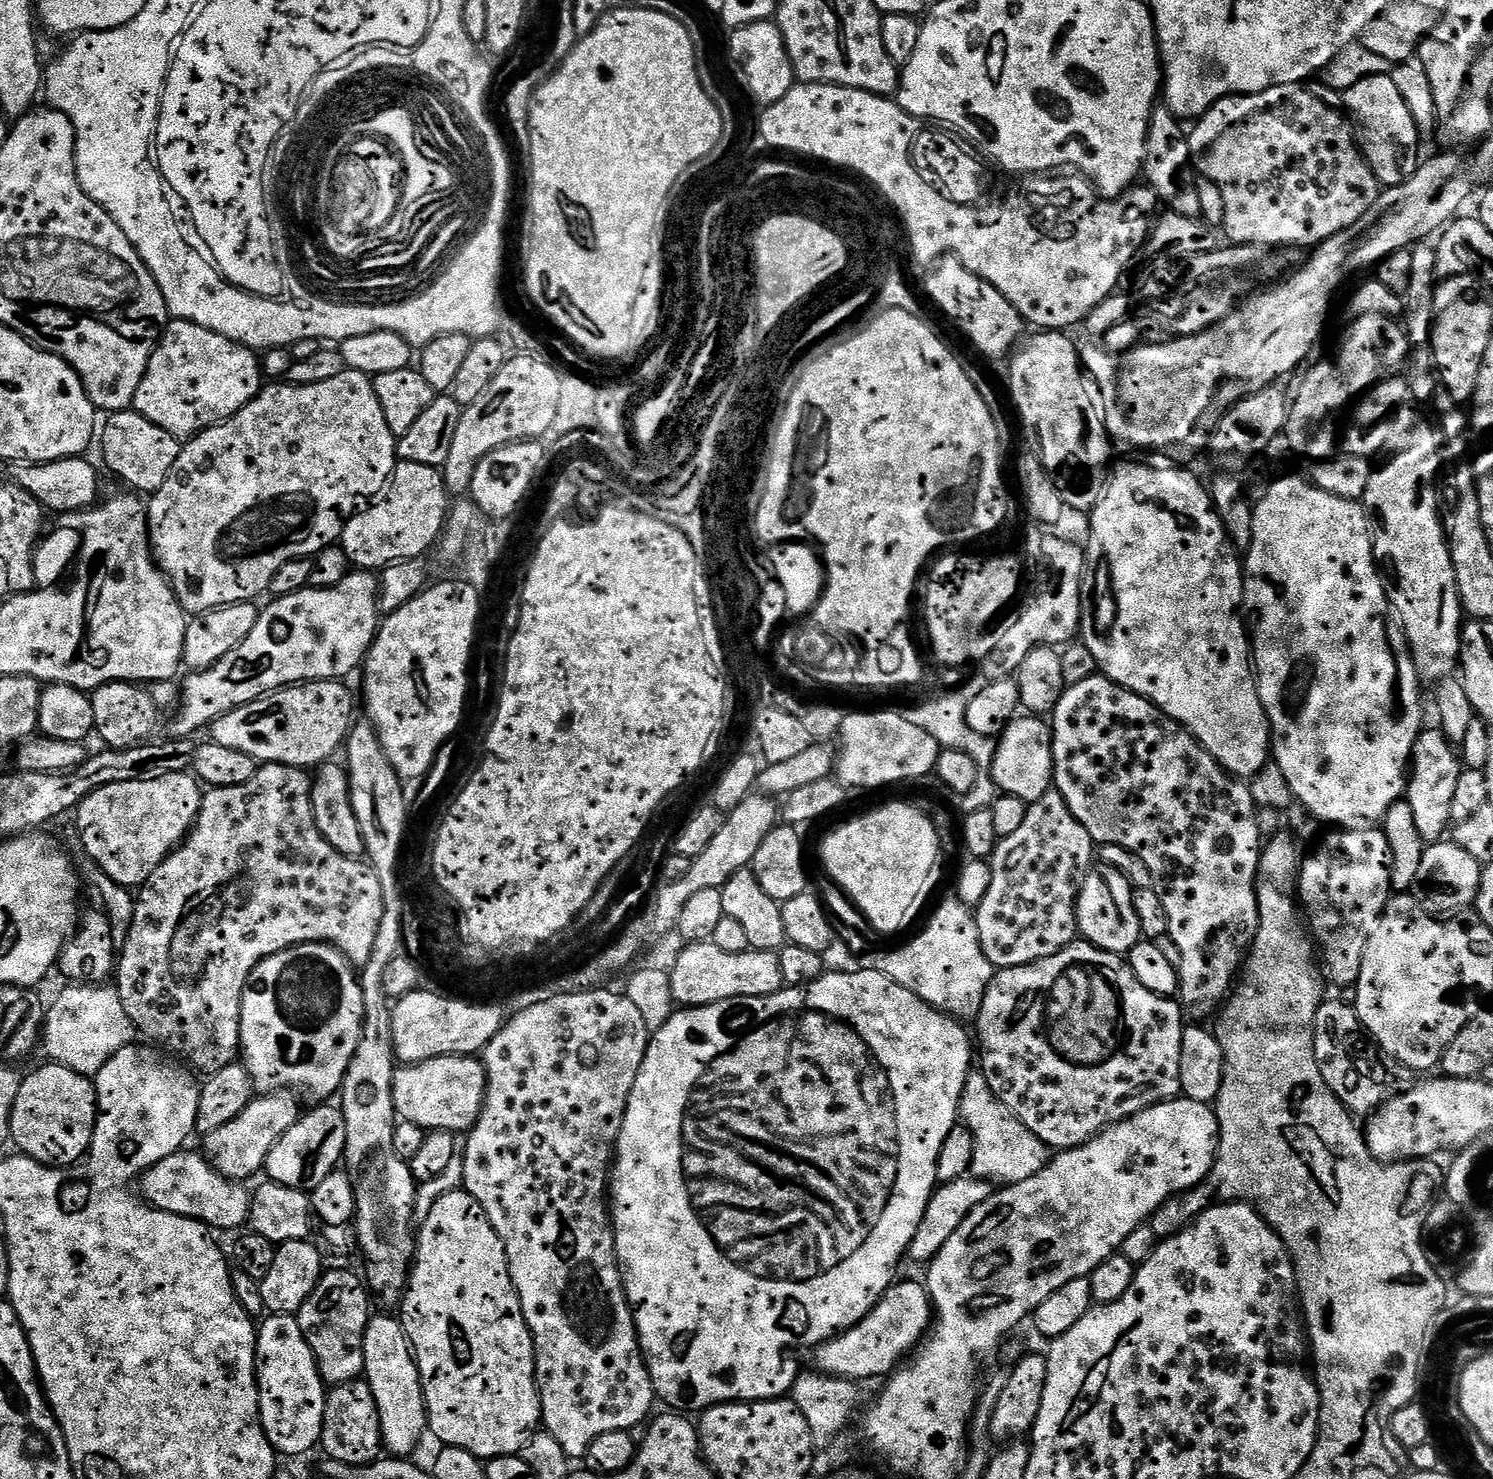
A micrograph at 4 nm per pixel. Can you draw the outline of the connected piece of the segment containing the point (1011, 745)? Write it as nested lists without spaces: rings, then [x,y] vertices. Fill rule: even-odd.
[[[1020,714],[1008,721],[995,741],[996,752],[992,755],[990,775],[994,783],[1000,787],[1001,793],[1017,796],[1025,802],[1042,798],[1053,787],[1052,778],[1052,729],[1047,719],[1036,714]]]

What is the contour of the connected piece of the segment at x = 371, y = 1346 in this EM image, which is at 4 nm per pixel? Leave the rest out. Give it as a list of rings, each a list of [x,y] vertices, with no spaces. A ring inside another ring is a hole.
[[[373,1315],[364,1331],[364,1374],[378,1406],[380,1443],[392,1458],[408,1458],[420,1444],[428,1428],[428,1411],[424,1405],[424,1391],[420,1385],[420,1371],[412,1354],[412,1345],[404,1333],[404,1325],[395,1315]]]

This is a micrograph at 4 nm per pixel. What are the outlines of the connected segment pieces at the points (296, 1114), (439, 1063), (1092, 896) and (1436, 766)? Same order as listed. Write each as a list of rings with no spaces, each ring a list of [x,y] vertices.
[[[285,1090],[254,1098],[246,1110],[238,1114],[238,1118],[230,1118],[226,1126],[218,1126],[218,1130],[207,1133],[203,1137],[202,1155],[210,1167],[224,1179],[235,1182],[248,1182],[251,1176],[259,1172],[261,1175],[265,1171],[270,1150],[274,1150],[278,1138],[282,1138],[282,1134],[286,1134],[286,1130],[290,1130],[290,1126],[294,1126],[301,1118],[302,1107],[292,1096],[295,1095]]]
[[[439,1056],[421,1064],[400,1066],[392,1078],[392,1106],[400,1120],[409,1120],[425,1130],[464,1134],[480,1116],[484,1081],[483,1063],[470,1056]]]
[[[1097,863],[1088,869],[1076,899],[1076,927],[1079,935],[1087,943],[1117,954],[1126,954],[1140,943],[1142,937],[1138,926],[1138,914],[1134,914],[1132,889],[1131,882],[1110,866]]]
[[[1428,726],[1421,731],[1412,751],[1406,799],[1414,813],[1414,822],[1418,822],[1425,845],[1437,843],[1449,835],[1454,824],[1451,816],[1454,794],[1459,776],[1465,769],[1457,745],[1449,740],[1440,726]]]

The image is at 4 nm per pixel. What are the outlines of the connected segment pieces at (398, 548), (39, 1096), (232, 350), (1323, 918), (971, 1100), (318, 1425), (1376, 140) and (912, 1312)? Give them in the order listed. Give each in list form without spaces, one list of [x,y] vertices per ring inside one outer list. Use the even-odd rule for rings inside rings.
[[[399,461],[388,479],[387,485],[379,498],[373,499],[369,508],[364,508],[360,513],[349,515],[340,530],[339,545],[344,549],[349,561],[360,570],[379,570],[387,564],[399,560],[413,560],[423,557],[423,552],[432,543],[441,539],[445,531],[444,515],[448,512],[450,495],[444,485],[440,468],[422,466],[418,462]]]
[[[48,1062],[45,1065],[45,1068],[25,1075],[20,1081],[8,1123],[10,1140],[30,1159],[40,1164],[66,1168],[83,1161],[92,1143],[98,1111],[96,1086],[89,1077],[64,1068],[61,1064]],[[28,1116],[34,1127],[52,1136],[28,1136]]]
[[[172,318],[165,324],[159,340],[156,341],[156,348],[152,351],[152,357],[148,359],[148,369],[136,391],[134,408],[147,420],[154,422],[154,426],[162,426],[162,430],[184,442],[221,420],[229,420],[260,393],[261,387],[261,365],[253,349],[245,348],[243,344],[222,334],[214,334],[194,322]]]
[[[1348,826],[1343,830],[1328,830],[1324,836],[1324,841],[1316,848],[1316,853],[1305,855],[1304,865],[1300,868],[1300,887],[1298,889],[1298,903],[1302,909],[1303,915],[1306,917],[1307,927],[1310,929],[1310,935],[1314,941],[1315,947],[1320,949],[1320,956],[1325,966],[1332,972],[1332,980],[1338,986],[1355,987],[1358,978],[1361,976],[1362,958],[1365,954],[1365,948],[1370,942],[1370,938],[1374,934],[1374,930],[1378,930],[1378,922],[1384,908],[1388,905],[1390,897],[1393,895],[1394,881],[1392,878],[1392,845],[1390,836],[1387,831],[1379,832],[1376,826]]]
[[[969,1071],[964,1093],[960,1095],[958,1116],[963,1127],[968,1129],[972,1141],[970,1172],[975,1179],[991,1182],[996,1186],[1007,1186],[1026,1178],[1034,1178],[1046,1166],[1044,1143],[1030,1134],[1030,1130],[1022,1126],[1022,1122],[1018,1122],[996,1101],[990,1090],[990,1082],[986,1082],[983,1072]]]
[[[268,1314],[259,1321],[256,1334],[256,1389],[260,1407],[260,1425],[264,1437],[277,1454],[281,1457],[304,1456],[312,1447],[320,1444],[326,1406],[326,1385],[320,1377],[314,1354],[298,1326],[295,1315]]]
[[[1391,75],[1363,76],[1361,80],[1343,89],[1342,96],[1343,107],[1354,125],[1358,147],[1364,153],[1364,159],[1368,161],[1372,173],[1381,181],[1388,180],[1384,182],[1399,181],[1402,176],[1400,167],[1411,154],[1412,147],[1418,143],[1418,135],[1410,107],[1403,101],[1398,87],[1394,86]]]
[[[904,1280],[901,1284],[900,1281],[893,1283],[892,1287],[884,1291],[874,1310],[870,1310],[870,1314],[862,1318],[862,1322],[824,1344],[816,1345],[815,1371],[835,1376],[837,1380],[853,1382],[872,1380],[875,1376],[887,1377],[896,1371],[901,1361],[924,1339],[933,1320],[934,1309],[923,1283],[915,1284],[912,1280]]]

